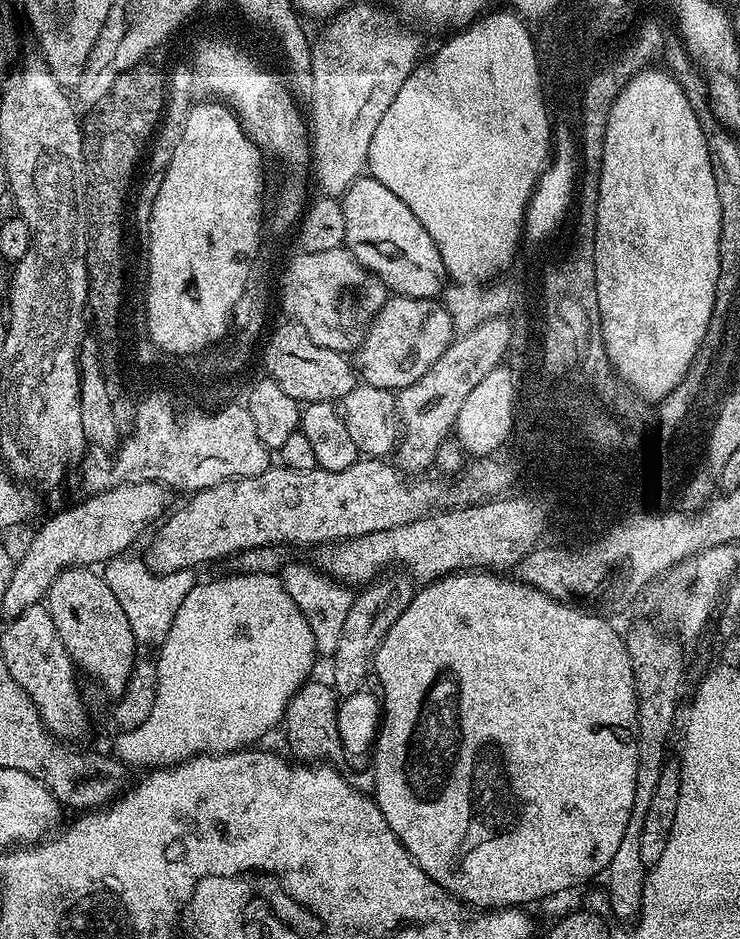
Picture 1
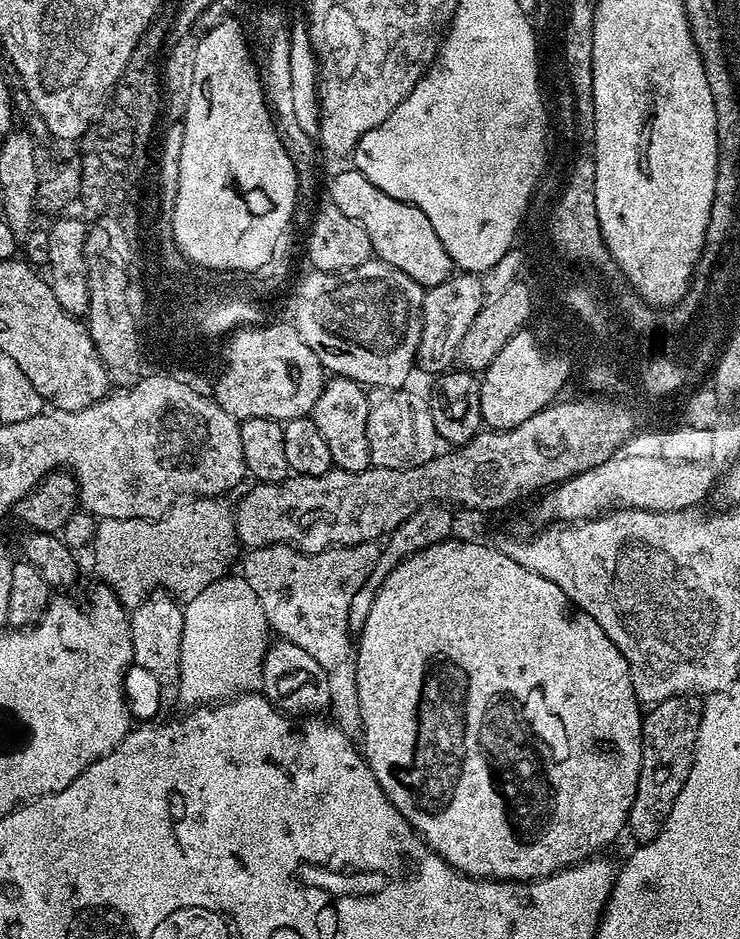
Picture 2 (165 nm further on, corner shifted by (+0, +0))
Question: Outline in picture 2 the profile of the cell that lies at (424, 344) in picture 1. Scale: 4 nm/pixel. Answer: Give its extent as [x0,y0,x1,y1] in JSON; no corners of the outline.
[417,274,485,374]

